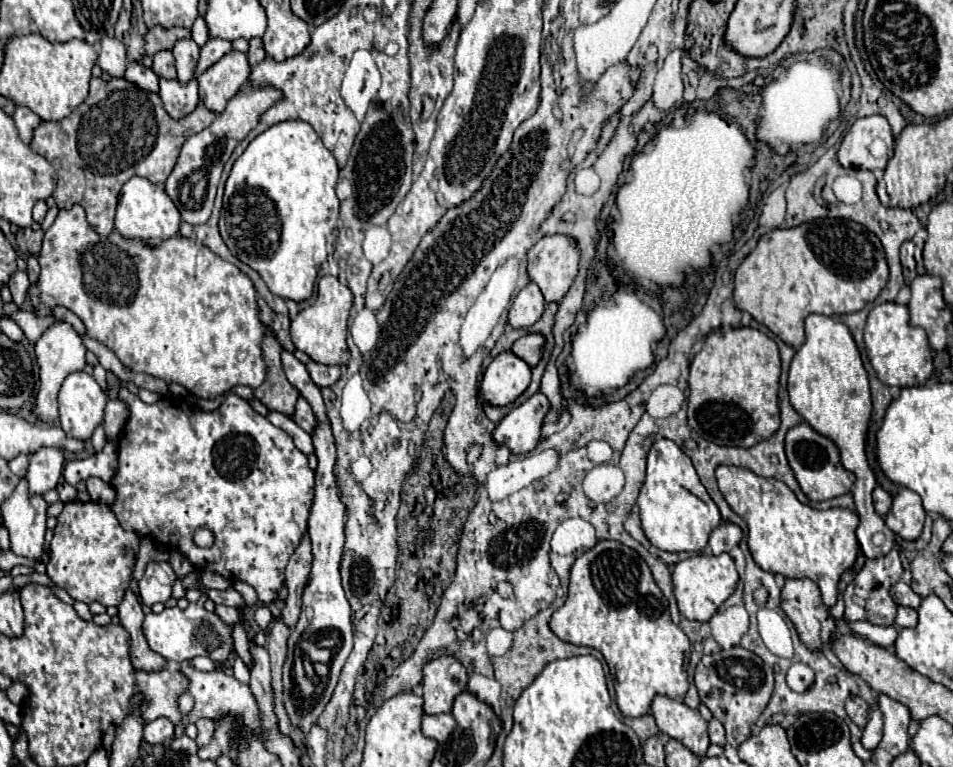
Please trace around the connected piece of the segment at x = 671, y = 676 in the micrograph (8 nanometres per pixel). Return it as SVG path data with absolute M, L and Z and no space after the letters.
M598 541L596 547L576 559L570 569L568 599L558 611L554 611L550 629L562 641L594 647L606 657L610 673L616 677L616 703L624 717L646 715L656 695L682 699L690 687L686 673L686 663L692 651L690 641L684 631L672 623L666 597L654 583L646 561L636 551L618 541Z

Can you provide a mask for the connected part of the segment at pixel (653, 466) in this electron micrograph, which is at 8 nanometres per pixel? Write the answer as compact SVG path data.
M658 439L652 445L648 453L646 481L636 505L644 535L662 551L702 551L710 533L722 523L720 511L700 483L690 457L670 439Z

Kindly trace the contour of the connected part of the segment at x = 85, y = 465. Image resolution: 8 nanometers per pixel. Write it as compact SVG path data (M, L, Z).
M108 441L104 445L104 449L88 459L76 459L76 461L68 461L64 467L64 479L70 485L76 485L80 479L88 479L88 477L100 477L102 481L110 483L110 479L114 477L118 467L118 451L116 451L116 443Z

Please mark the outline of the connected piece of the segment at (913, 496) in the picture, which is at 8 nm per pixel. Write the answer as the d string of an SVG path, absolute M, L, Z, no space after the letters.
M902 489L894 497L892 509L884 517L886 525L896 535L900 535L902 539L908 539L908 541L916 541L920 537L924 519L926 519L926 511L922 507L922 499L918 493L910 491L910 489Z

